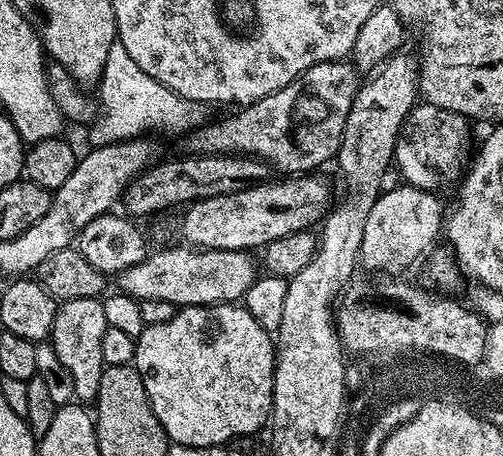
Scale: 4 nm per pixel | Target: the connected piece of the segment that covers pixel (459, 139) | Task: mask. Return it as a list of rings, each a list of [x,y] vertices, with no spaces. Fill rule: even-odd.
[[[427,102],[417,103],[408,113],[400,135],[396,138],[394,168],[400,171],[404,179],[401,181],[413,188],[425,190],[441,190],[447,184],[455,185],[465,175],[470,160],[468,127],[469,121],[456,112],[442,110]]]

